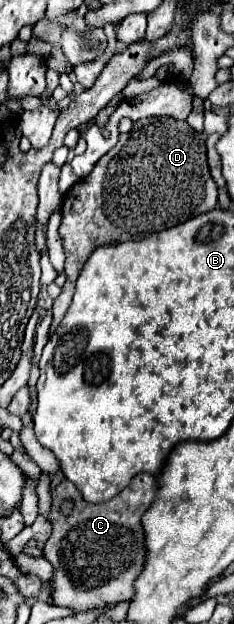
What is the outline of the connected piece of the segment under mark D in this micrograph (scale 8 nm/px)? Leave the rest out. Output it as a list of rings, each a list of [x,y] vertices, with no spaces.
[[[153,116],[133,124],[133,128],[119,136],[115,148],[111,148],[93,172],[79,180],[63,198],[63,222],[61,238],[65,250],[65,276],[67,282],[53,304],[53,322],[49,334],[55,332],[63,320],[73,292],[77,276],[89,258],[89,254],[101,244],[117,244],[125,240],[145,238],[171,228],[177,224],[177,204],[179,204],[179,224],[195,218],[197,214],[209,212],[217,206],[217,184],[209,174],[207,166],[207,136],[195,132],[187,122],[179,122],[171,116]]]

